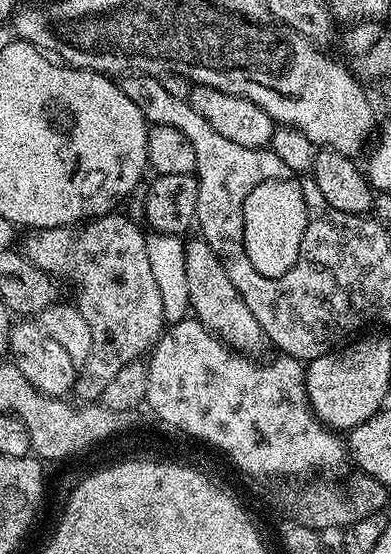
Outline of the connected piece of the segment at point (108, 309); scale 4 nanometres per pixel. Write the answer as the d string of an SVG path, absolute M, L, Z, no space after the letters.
M119 214L101 215L70 227L36 227L26 232L27 240L21 244L23 254L29 262L37 265L37 269L49 273L56 281L75 286L74 305L89 325L89 337L93 337L91 352L78 368L73 388L74 398L83 403L102 400L109 380L120 369L125 369L125 365L146 356L165 330L161 292L157 289L157 280L153 278L153 269L149 266L147 235L142 226L139 228L133 220Z

